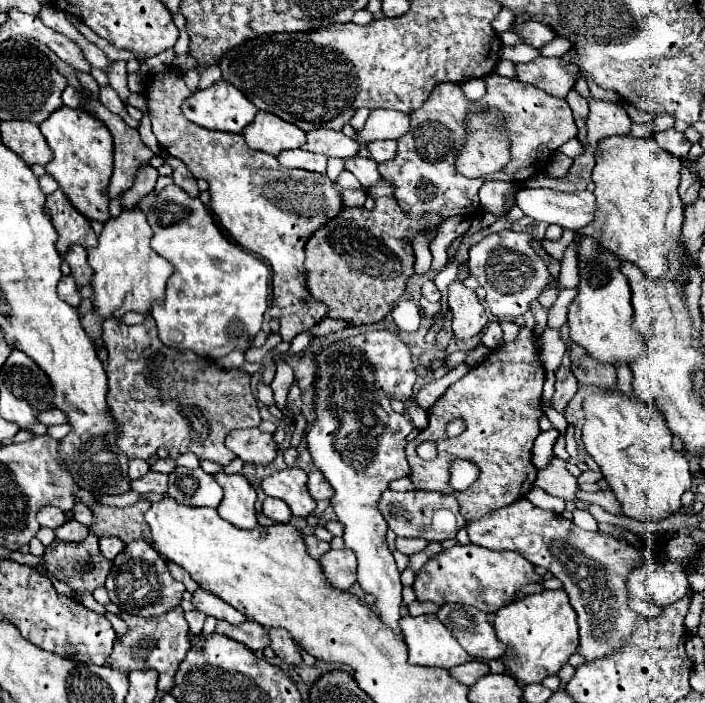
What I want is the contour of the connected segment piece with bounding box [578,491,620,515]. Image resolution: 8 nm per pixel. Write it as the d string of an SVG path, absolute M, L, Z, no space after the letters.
M578 491L578 499L582 501L588 501L588 503L596 503L600 505L602 509L606 509L608 513L614 513L614 515L620 515L620 501L612 495L612 491L598 491L598 493L584 493L584 491Z

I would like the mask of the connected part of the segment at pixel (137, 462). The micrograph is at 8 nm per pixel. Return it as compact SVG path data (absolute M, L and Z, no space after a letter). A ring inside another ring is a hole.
M134 459L130 461L130 469L128 469L128 477L130 479L140 479L142 475L146 475L150 469L148 469L148 463L142 461L142 459Z

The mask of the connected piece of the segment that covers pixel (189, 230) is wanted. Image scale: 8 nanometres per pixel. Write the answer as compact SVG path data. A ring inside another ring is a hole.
M168 185L160 193L148 193L142 201L148 223L154 231L152 249L174 263L174 273L166 285L166 297L162 303L152 305L152 317L158 325L160 341L168 347L180 351L194 351L196 355L208 359L220 359L230 351L248 351L252 339L262 327L264 311L268 307L268 267L266 263L230 243L222 231L216 227L210 211L202 205L200 199L188 197L178 185Z

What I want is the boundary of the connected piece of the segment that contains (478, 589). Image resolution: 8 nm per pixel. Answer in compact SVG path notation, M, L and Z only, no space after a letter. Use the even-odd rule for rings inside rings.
M454 545L434 555L422 571L416 575L412 585L418 601L430 601L436 605L444 603L466 603L486 613L496 613L500 607L516 601L522 585L542 581L534 565L514 551L490 551L480 545Z

